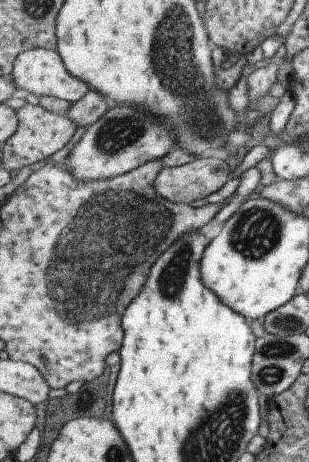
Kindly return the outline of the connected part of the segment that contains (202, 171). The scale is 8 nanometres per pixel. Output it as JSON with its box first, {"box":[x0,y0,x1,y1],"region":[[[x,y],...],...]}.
{"box":[155,158,230,205],"region":[[[198,158],[190,163],[164,168],[156,177],[155,190],[174,204],[190,205],[220,191],[230,179],[230,165],[216,158]]]}

